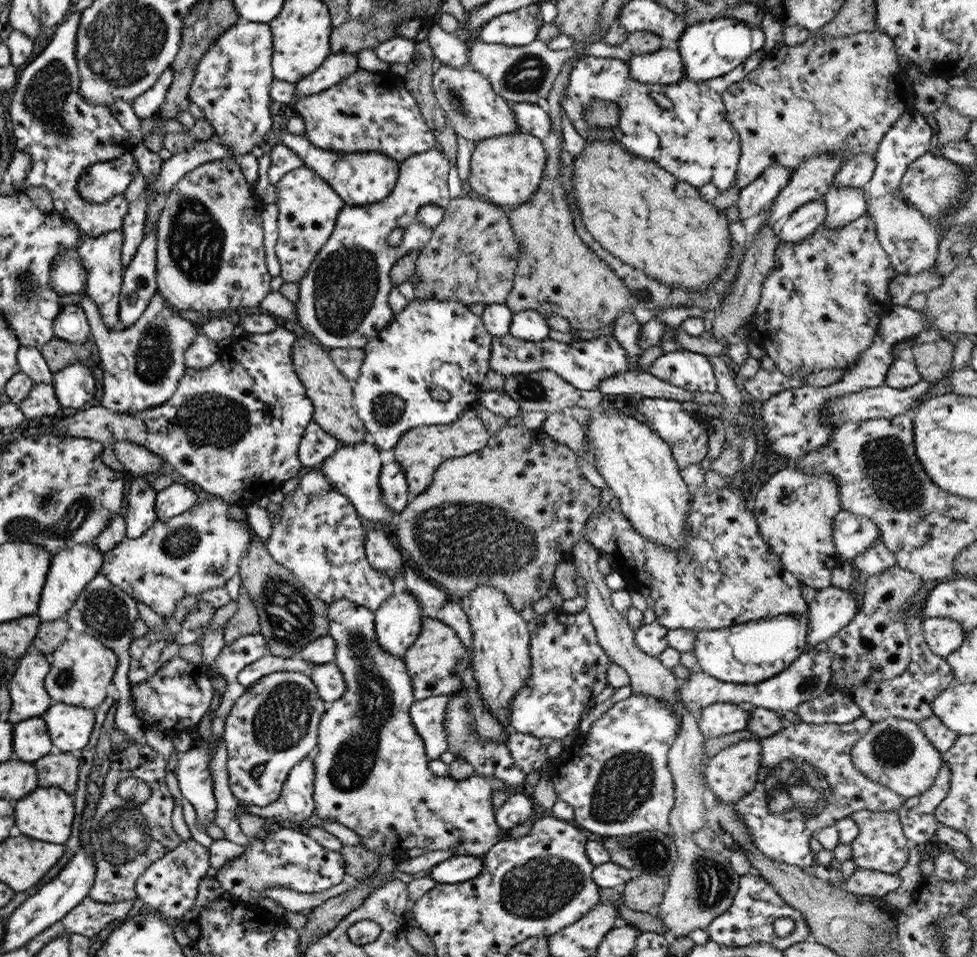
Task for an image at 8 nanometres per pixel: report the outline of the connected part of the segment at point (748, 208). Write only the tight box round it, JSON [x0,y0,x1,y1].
[735,165,791,220]

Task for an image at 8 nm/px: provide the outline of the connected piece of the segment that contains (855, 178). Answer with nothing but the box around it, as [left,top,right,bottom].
[831,154,875,187]

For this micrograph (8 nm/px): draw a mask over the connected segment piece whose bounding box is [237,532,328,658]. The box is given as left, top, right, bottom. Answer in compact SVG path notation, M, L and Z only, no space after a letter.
M251 534L251 543L247 553L241 557L237 574L240 587L249 593L249 599L255 605L260 624L260 634L267 641L267 654L279 657L295 657L305 643L327 635L327 604L315 598L299 580L284 566L277 564L257 538Z

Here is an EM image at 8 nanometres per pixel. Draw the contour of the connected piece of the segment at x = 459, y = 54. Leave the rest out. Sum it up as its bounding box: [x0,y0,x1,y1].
[425,24,468,68]

